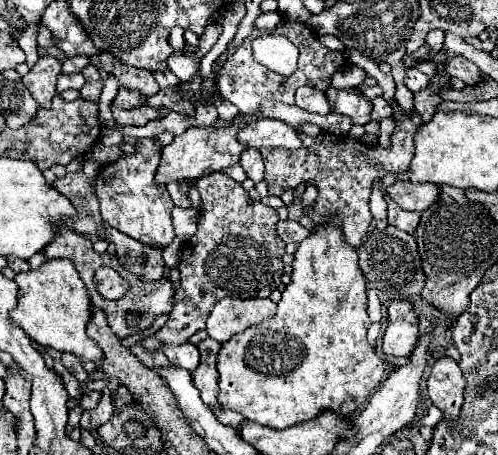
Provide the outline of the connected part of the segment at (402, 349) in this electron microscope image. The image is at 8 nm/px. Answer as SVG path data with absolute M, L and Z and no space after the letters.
M392 300L388 306L388 326L382 336L382 352L386 356L396 356L396 358L410 356L420 336L416 324L418 316L410 308L410 304Z

